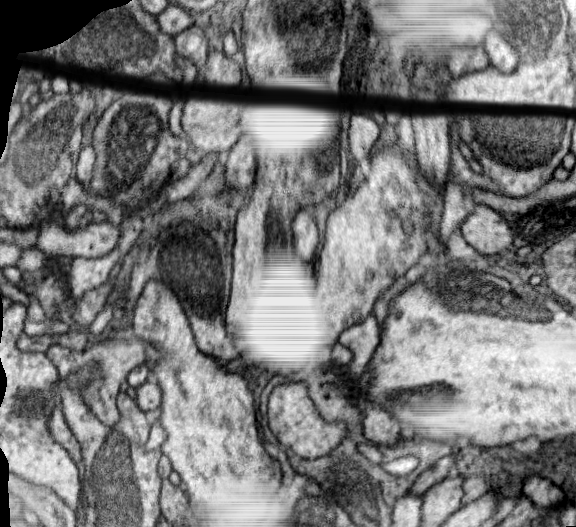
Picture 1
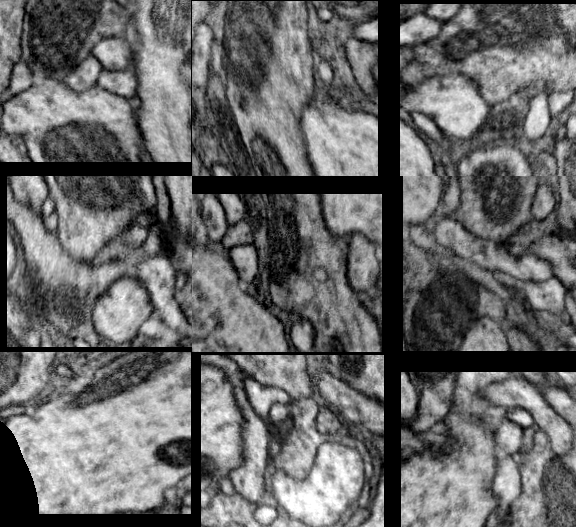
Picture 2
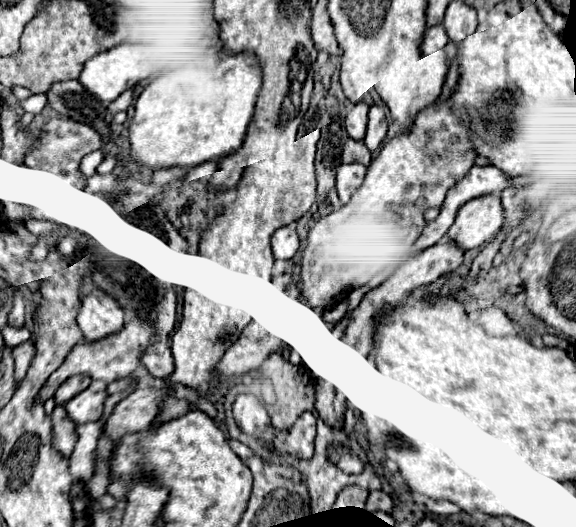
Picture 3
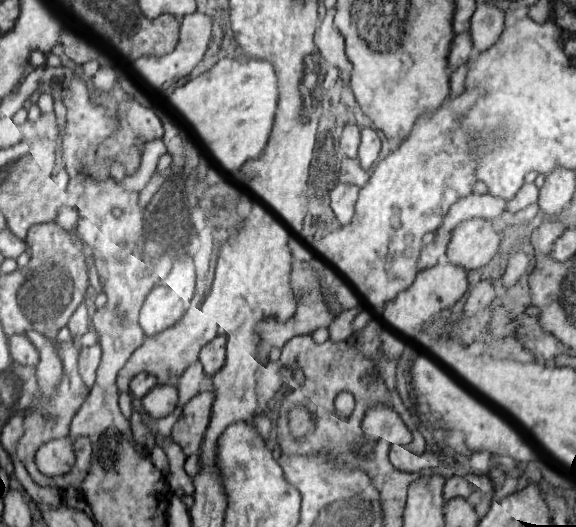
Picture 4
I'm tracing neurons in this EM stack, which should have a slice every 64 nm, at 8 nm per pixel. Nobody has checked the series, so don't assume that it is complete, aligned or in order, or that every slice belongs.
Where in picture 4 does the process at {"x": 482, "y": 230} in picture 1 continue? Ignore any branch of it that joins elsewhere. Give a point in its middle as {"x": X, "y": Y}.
{"x": 473, "y": 244}

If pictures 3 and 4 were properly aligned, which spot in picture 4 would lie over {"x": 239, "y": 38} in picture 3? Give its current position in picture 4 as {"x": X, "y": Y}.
{"x": 252, "y": 48}

